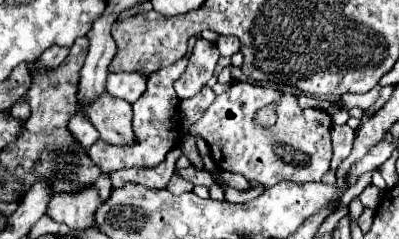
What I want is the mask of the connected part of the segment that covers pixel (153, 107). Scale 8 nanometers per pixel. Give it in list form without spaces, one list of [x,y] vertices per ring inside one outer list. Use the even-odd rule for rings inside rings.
[[[183,57],[176,63],[158,70],[158,76],[150,76],[148,78],[148,88],[146,92],[132,104],[134,110],[134,118],[132,118],[132,130],[134,130],[134,144],[132,146],[112,146],[112,144],[104,144],[101,139],[94,143],[94,146],[88,150],[90,158],[94,160],[94,164],[110,174],[122,168],[154,168],[158,166],[166,154],[178,146],[180,136],[172,134],[172,126],[174,126],[174,118],[178,112],[178,96],[172,88],[172,84],[182,76],[182,72],[186,70],[188,58]]]

